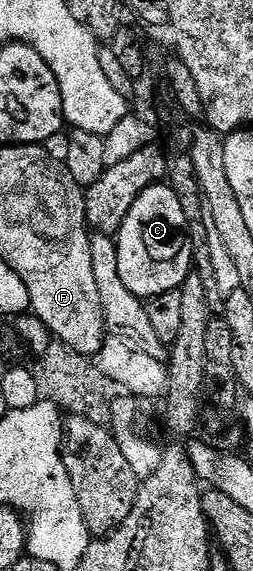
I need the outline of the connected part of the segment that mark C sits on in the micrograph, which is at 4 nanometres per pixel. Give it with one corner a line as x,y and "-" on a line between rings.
167,183
150,185
137,199
137,203
133,203
125,223
118,231
117,244
120,277
128,291
140,299
176,292
193,272
191,260
197,257
185,207

